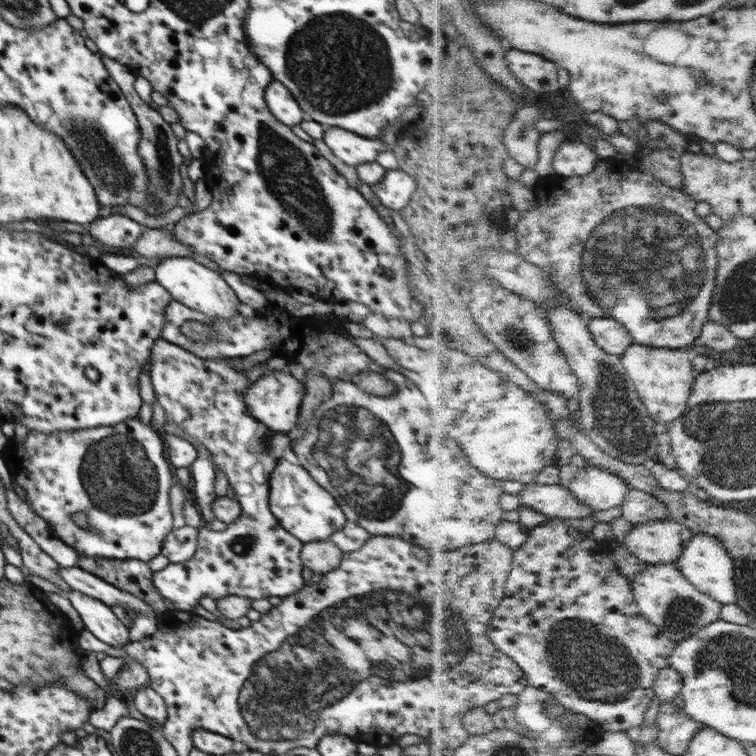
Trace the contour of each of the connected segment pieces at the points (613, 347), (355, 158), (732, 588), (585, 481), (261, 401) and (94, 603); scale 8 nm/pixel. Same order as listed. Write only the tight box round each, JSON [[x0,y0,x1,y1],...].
[[589,318,635,356],[322,127,388,167],[679,534,739,604],[570,464,632,511],[245,368,307,434],[66,590,130,649]]

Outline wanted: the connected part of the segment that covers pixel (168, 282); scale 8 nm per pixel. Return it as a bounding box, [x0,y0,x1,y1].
[154,257,241,322]

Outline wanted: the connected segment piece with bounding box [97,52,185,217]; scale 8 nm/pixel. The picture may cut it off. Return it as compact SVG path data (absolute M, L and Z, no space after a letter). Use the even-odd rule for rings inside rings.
M97 53L101 58L102 63L106 63L104 67L108 70L110 77L118 84L122 90L126 101L132 107L136 115L140 130L141 138L138 146L138 151L146 171L148 171L148 190L147 194L154 200L154 206L144 208L144 211L150 216L158 217L164 215L173 208L178 207L178 195L183 189L183 174L184 174L184 158L177 148L177 138L170 127L170 123L166 122L160 115L159 111L154 110L148 103L140 98L135 90L134 83L136 75L126 64L120 64L117 60L112 60L108 56L103 56Z

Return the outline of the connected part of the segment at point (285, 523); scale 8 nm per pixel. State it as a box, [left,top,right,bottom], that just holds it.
[269,456,348,543]

